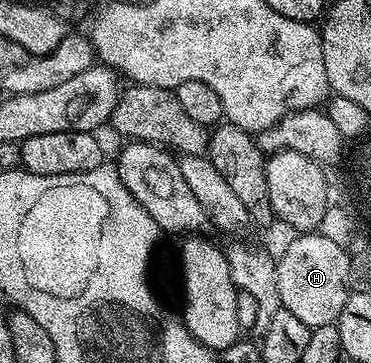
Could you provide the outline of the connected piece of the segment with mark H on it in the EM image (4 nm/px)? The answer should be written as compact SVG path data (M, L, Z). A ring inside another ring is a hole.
M301 233L285 247L285 252L277 259L277 280L279 297L284 310L295 313L303 325L310 329L319 325L336 323L347 297L349 287L350 252L341 248L330 238L320 233Z

